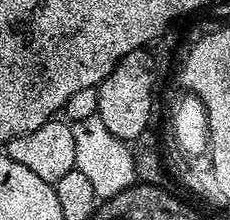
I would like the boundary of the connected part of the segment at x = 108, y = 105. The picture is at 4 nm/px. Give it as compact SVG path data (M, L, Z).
M148 48L136 49L123 59L117 61L117 65L97 86L99 95L99 107L97 117L103 119L107 131L115 135L119 140L132 143L143 134L145 129L150 128L153 117L153 88L157 85L157 77L153 74L155 60Z

